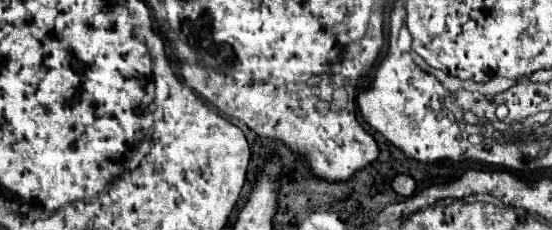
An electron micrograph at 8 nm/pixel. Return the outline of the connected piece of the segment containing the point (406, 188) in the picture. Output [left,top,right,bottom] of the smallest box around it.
[392,174,416,198]

